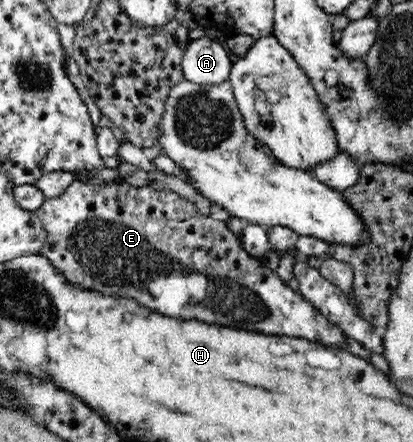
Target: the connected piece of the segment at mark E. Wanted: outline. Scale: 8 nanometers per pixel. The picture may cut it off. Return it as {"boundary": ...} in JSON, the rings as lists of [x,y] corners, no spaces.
{"boundary":[[[76,179],[64,191],[63,195],[44,201],[44,204],[35,213],[36,218],[40,220],[42,228],[44,228],[44,232],[46,232],[46,243],[44,243],[40,254],[47,257],[55,267],[55,270],[60,275],[63,275],[68,280],[68,283],[76,287],[83,287],[88,291],[99,291],[104,295],[120,295],[128,299],[136,299],[140,306],[148,310],[152,309],[152,311],[156,311],[156,313],[161,315],[176,317],[176,319],[198,319],[198,321],[214,323],[214,325],[222,327],[258,332],[266,335],[304,338],[311,342],[324,344],[324,346],[338,346],[338,348],[344,350],[348,349],[344,342],[345,333],[338,326],[330,323],[326,317],[323,317],[300,292],[288,287],[279,278],[276,271],[270,270],[265,257],[255,258],[246,252],[242,248],[239,237],[236,237],[232,231],[228,230],[226,221],[201,215],[192,203],[186,202],[178,193],[172,193],[171,190],[159,191],[149,186],[133,187],[122,180],[100,187],[100,185],[89,185]]]}

